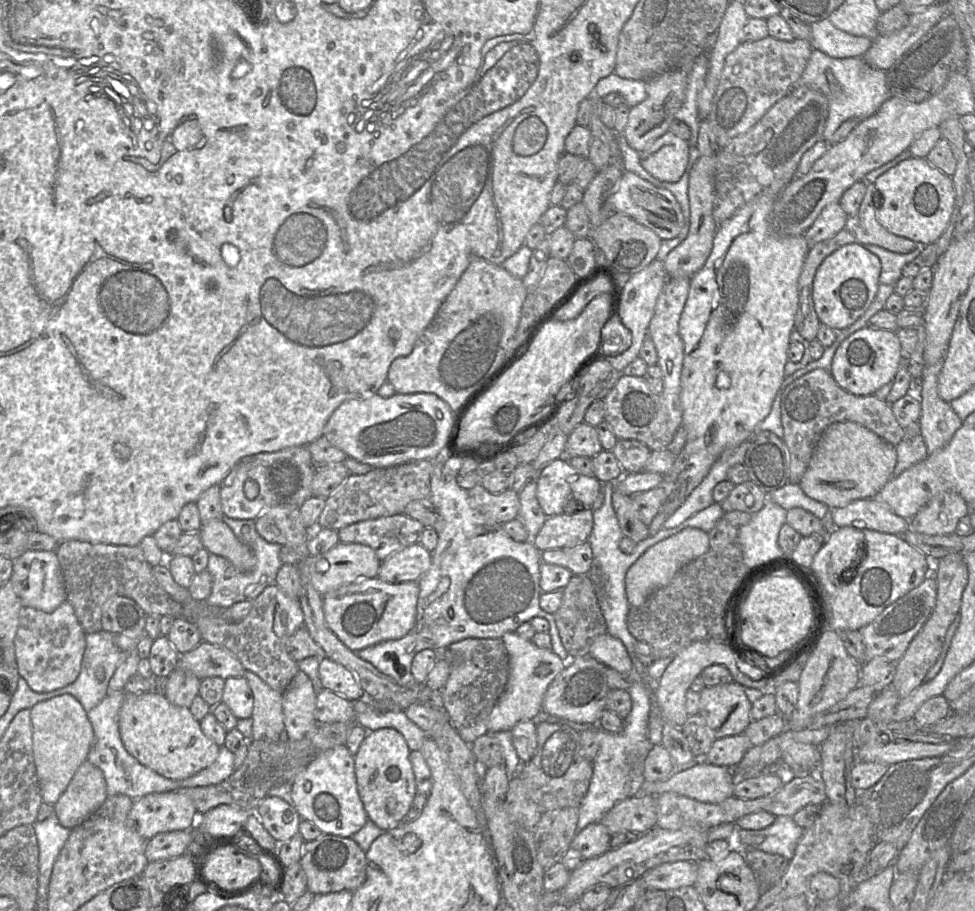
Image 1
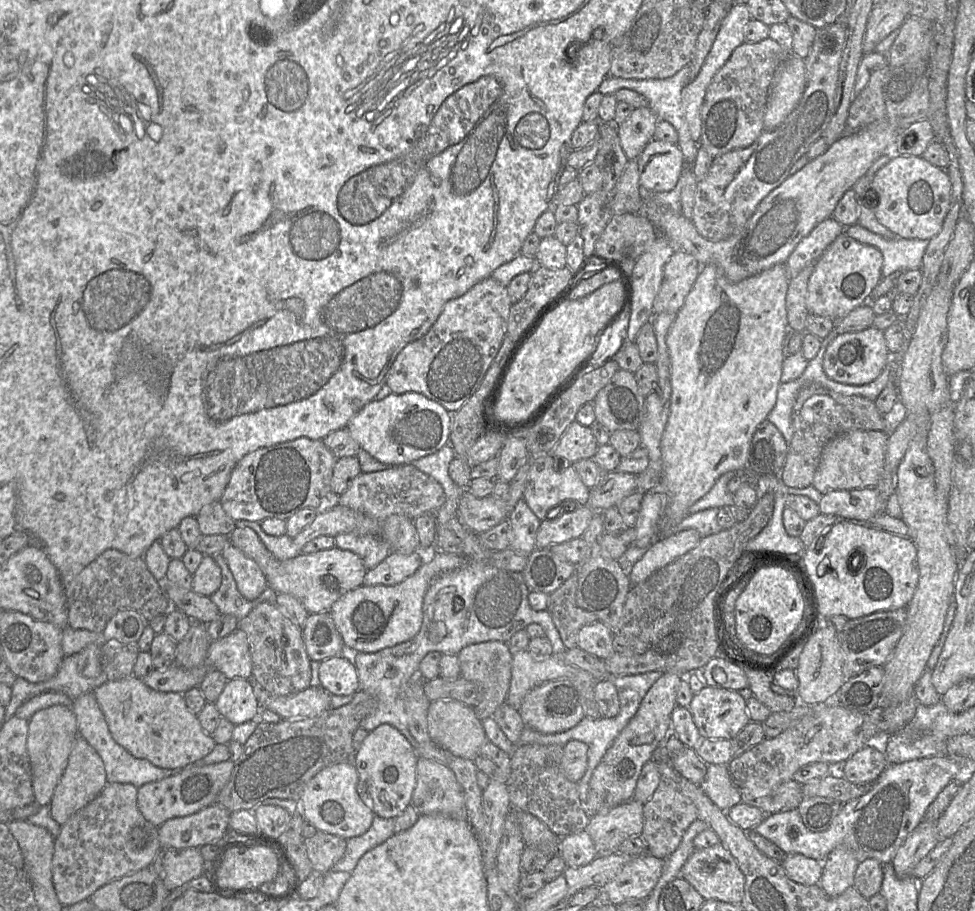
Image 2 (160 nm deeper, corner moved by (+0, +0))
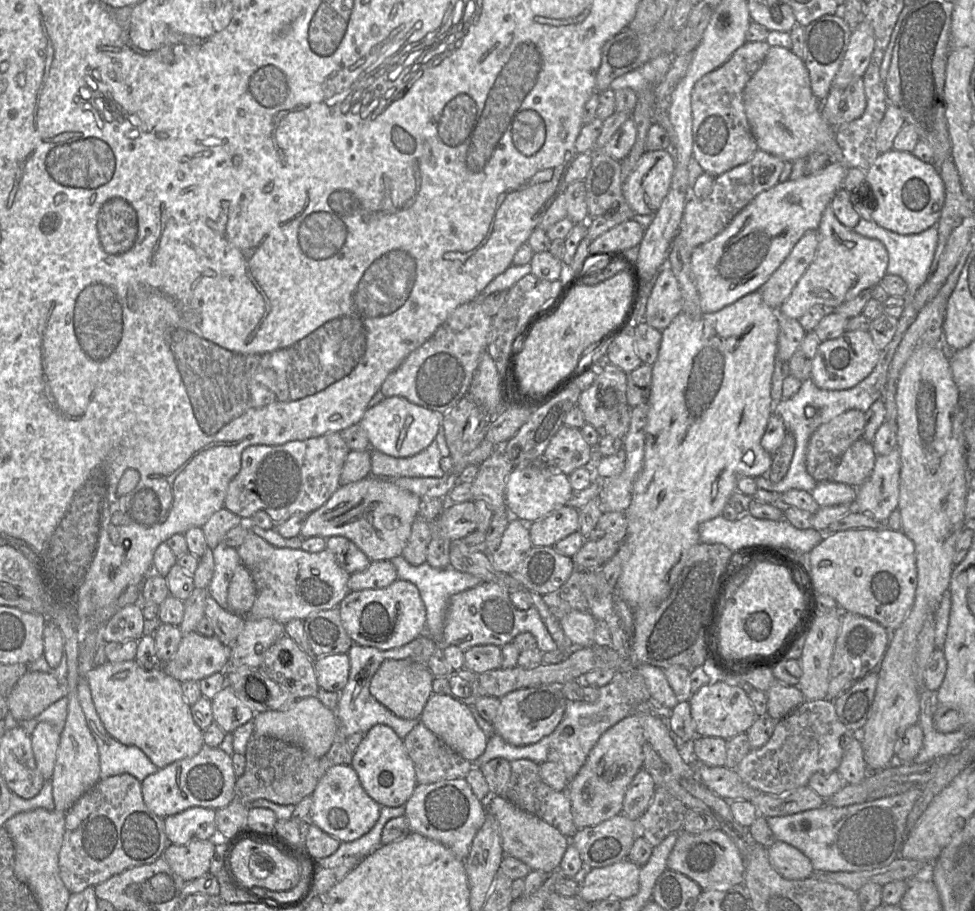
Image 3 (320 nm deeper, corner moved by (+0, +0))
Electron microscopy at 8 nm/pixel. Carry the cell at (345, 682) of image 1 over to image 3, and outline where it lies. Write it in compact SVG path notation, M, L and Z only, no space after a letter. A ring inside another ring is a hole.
M346 653L316 657L314 669L320 688L330 692L341 692L349 678L349 656Z

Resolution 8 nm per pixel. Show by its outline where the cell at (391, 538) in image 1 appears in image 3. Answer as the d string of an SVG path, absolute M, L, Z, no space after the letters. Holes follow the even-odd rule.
M343 536L327 538L326 549L335 555L337 563L350 575L365 570L371 562L352 541Z

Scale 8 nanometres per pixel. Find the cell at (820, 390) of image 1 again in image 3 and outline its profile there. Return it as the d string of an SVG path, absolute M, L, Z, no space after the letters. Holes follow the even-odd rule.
M856 409L822 424L808 441L806 469L809 475L817 482L830 480L846 450L862 438L864 427L864 412Z

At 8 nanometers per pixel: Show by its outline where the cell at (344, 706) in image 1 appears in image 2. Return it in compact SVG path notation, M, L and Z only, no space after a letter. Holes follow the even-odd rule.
M320 686L286 696L272 695L260 687L257 701L260 709L269 709L282 719L315 717L330 708L330 694Z

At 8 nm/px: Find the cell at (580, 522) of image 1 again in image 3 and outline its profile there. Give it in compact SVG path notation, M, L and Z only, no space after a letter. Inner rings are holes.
M562 506L545 517L528 524L533 546L551 546L579 529L578 510Z

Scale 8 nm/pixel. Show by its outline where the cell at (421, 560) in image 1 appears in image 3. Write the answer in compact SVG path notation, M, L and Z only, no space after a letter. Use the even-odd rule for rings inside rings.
M371 561L365 570L350 575L348 588L350 591L382 589L397 579L397 571L391 561Z

